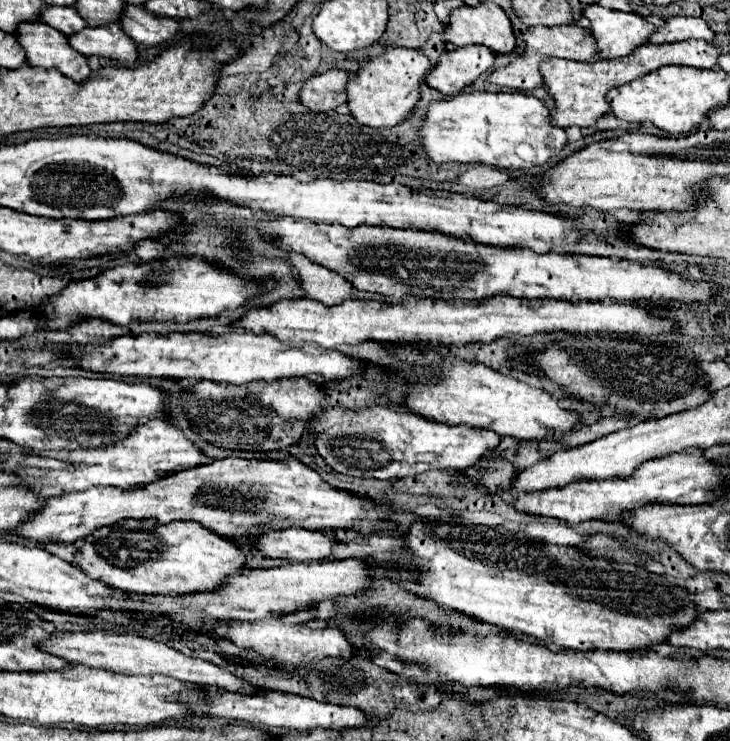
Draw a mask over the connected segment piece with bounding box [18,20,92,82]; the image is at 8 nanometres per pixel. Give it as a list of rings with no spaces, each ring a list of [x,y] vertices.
[[[40,20],[26,22],[18,28],[18,42],[32,66],[54,68],[74,82],[84,82],[92,74],[86,56],[70,48],[68,36]]]

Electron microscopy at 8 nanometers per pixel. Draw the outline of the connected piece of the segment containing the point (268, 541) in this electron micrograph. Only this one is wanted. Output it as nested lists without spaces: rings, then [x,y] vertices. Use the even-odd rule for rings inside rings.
[[[278,530],[256,538],[256,546],[264,556],[286,558],[294,562],[322,562],[332,558],[336,540],[326,532],[310,530]]]

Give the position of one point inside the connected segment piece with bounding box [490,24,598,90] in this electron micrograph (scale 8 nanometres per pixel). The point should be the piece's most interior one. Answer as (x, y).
(572, 42)

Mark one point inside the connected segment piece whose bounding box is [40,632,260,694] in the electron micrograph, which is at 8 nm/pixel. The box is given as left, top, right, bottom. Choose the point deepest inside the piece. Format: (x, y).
(128, 653)

